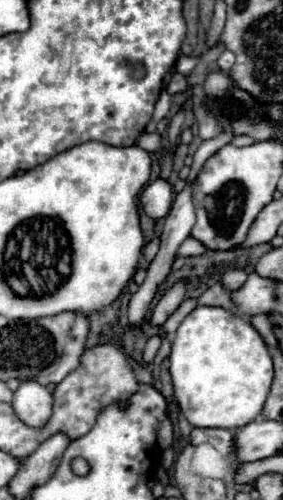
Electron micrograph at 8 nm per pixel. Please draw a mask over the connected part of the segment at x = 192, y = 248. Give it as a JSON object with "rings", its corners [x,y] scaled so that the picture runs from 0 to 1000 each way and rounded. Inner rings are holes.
{"rings":[[[671,472],[629,496],[625,512],[700,512],[700,508],[721,508],[721,504],[735,504],[735,496]]]}

